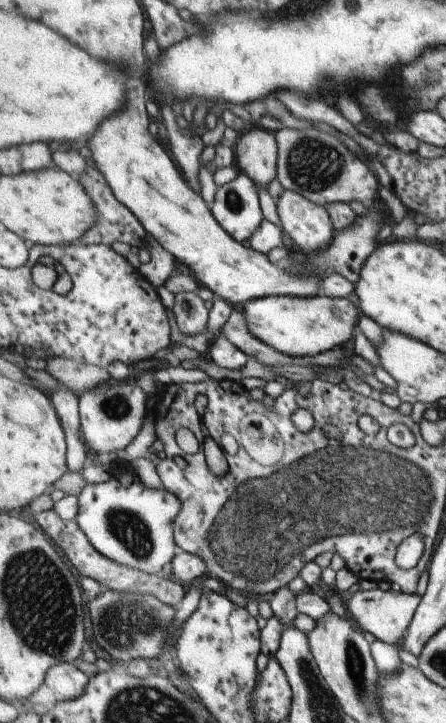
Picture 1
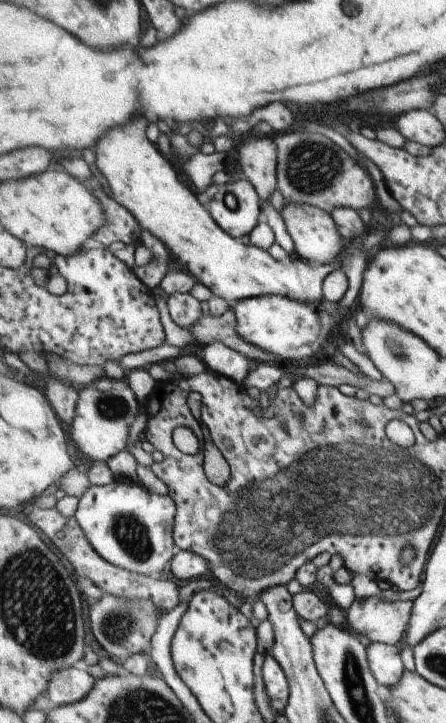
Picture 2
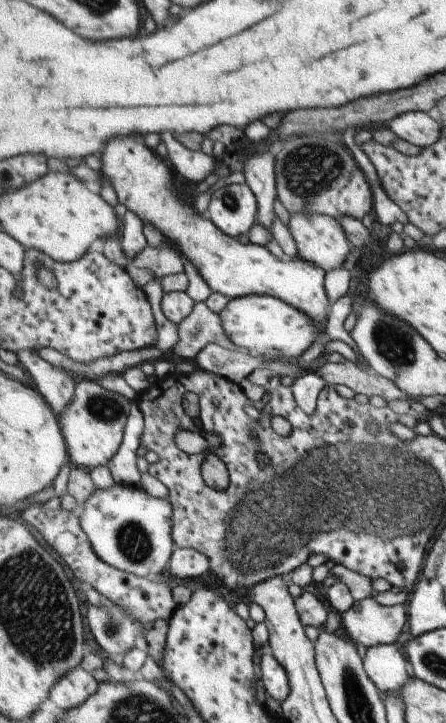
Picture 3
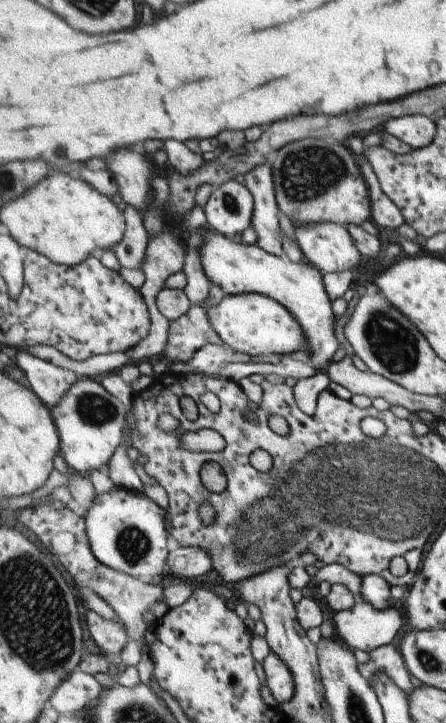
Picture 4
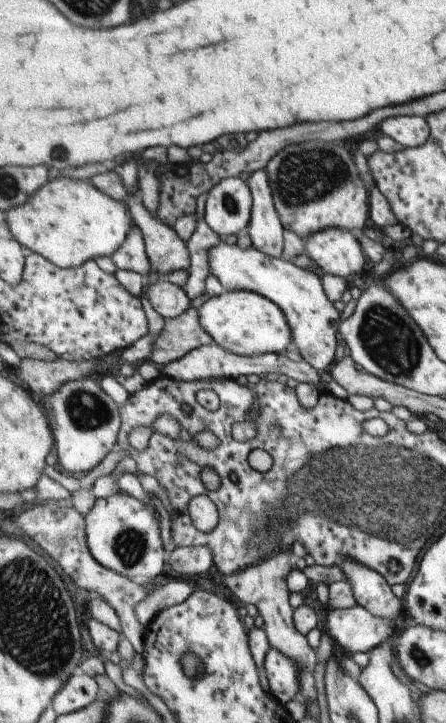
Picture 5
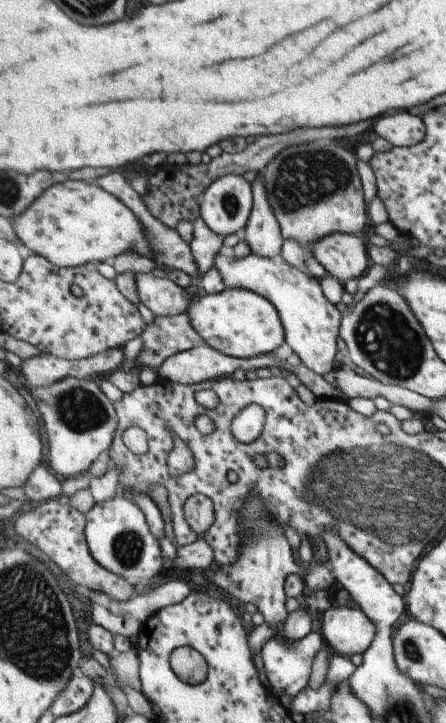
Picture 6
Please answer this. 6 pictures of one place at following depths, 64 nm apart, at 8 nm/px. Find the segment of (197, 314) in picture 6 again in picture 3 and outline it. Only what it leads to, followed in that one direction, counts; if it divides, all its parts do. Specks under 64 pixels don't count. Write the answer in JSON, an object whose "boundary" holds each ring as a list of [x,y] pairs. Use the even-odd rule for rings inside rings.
{"boundary":[[[253,295],[230,299],[219,313],[223,316],[223,328],[227,330],[227,336],[231,336],[239,348],[256,357],[296,360],[316,342],[317,335],[321,333],[319,324],[315,324],[307,312],[301,312],[277,296]]]}

